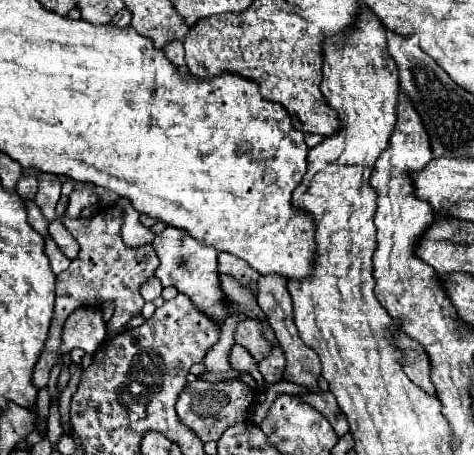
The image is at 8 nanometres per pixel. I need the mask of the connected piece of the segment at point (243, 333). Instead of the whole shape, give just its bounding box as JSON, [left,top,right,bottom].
[235,319,271,362]

